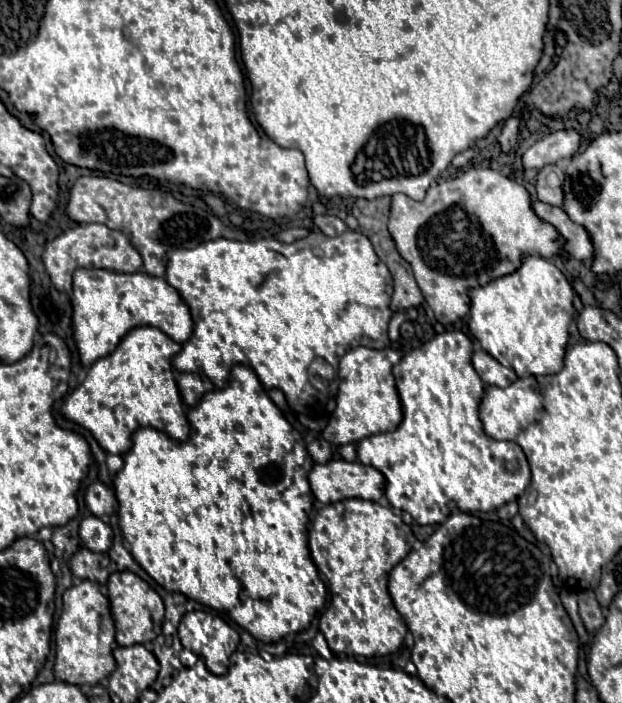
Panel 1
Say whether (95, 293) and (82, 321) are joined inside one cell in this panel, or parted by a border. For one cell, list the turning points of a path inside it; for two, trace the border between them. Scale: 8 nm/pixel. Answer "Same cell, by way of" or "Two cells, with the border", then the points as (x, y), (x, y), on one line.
Same cell, by way of (77, 317)

